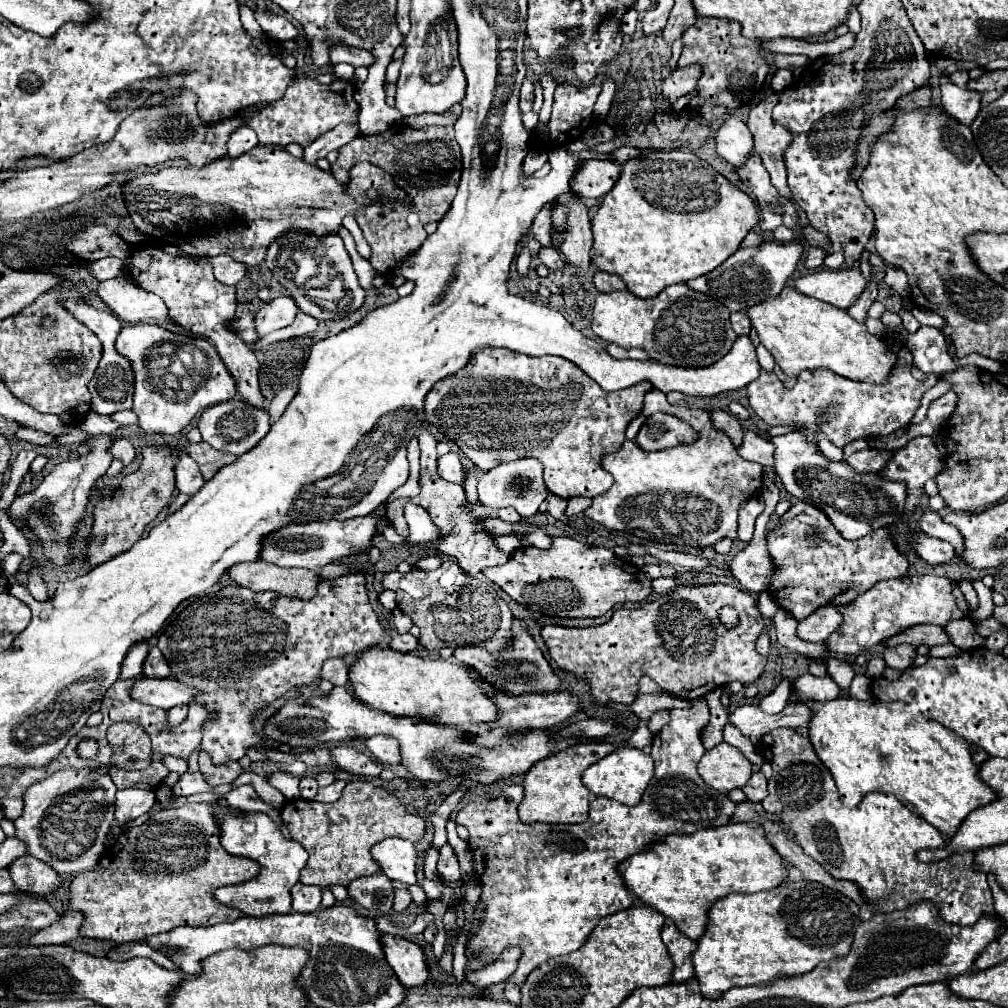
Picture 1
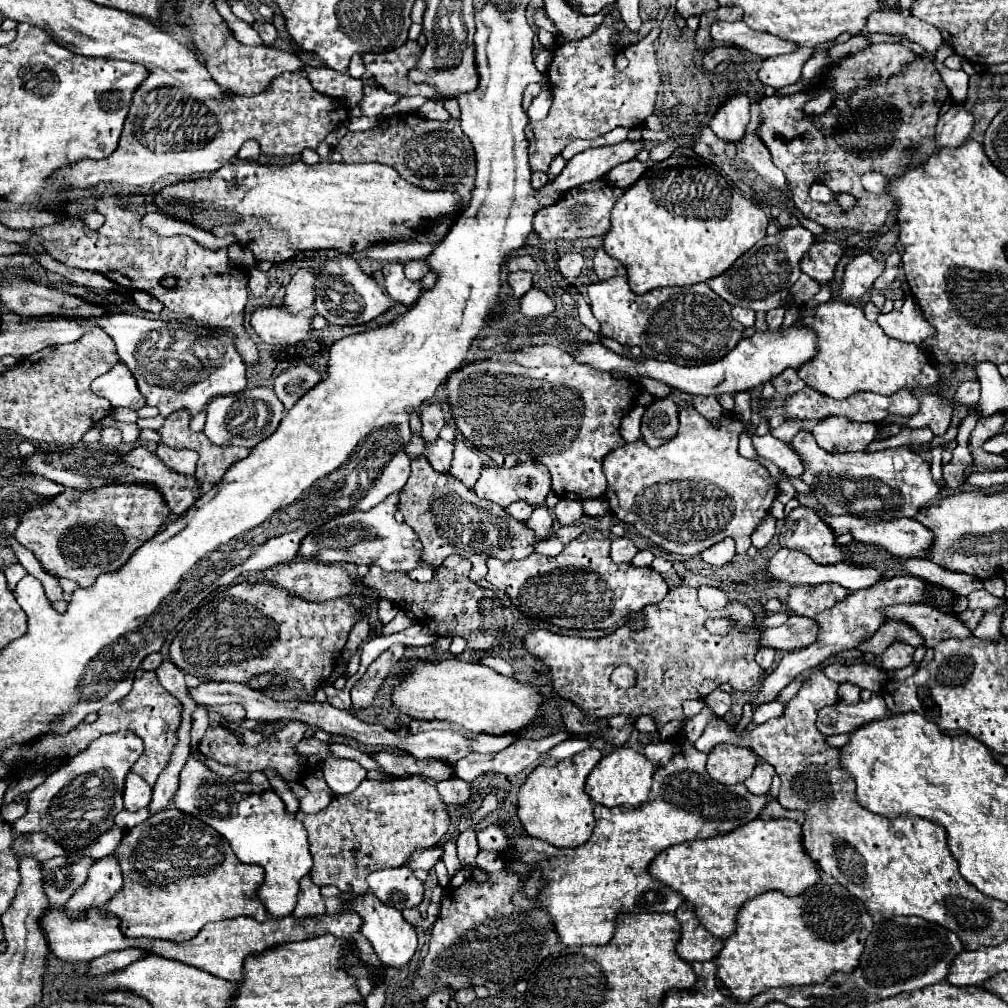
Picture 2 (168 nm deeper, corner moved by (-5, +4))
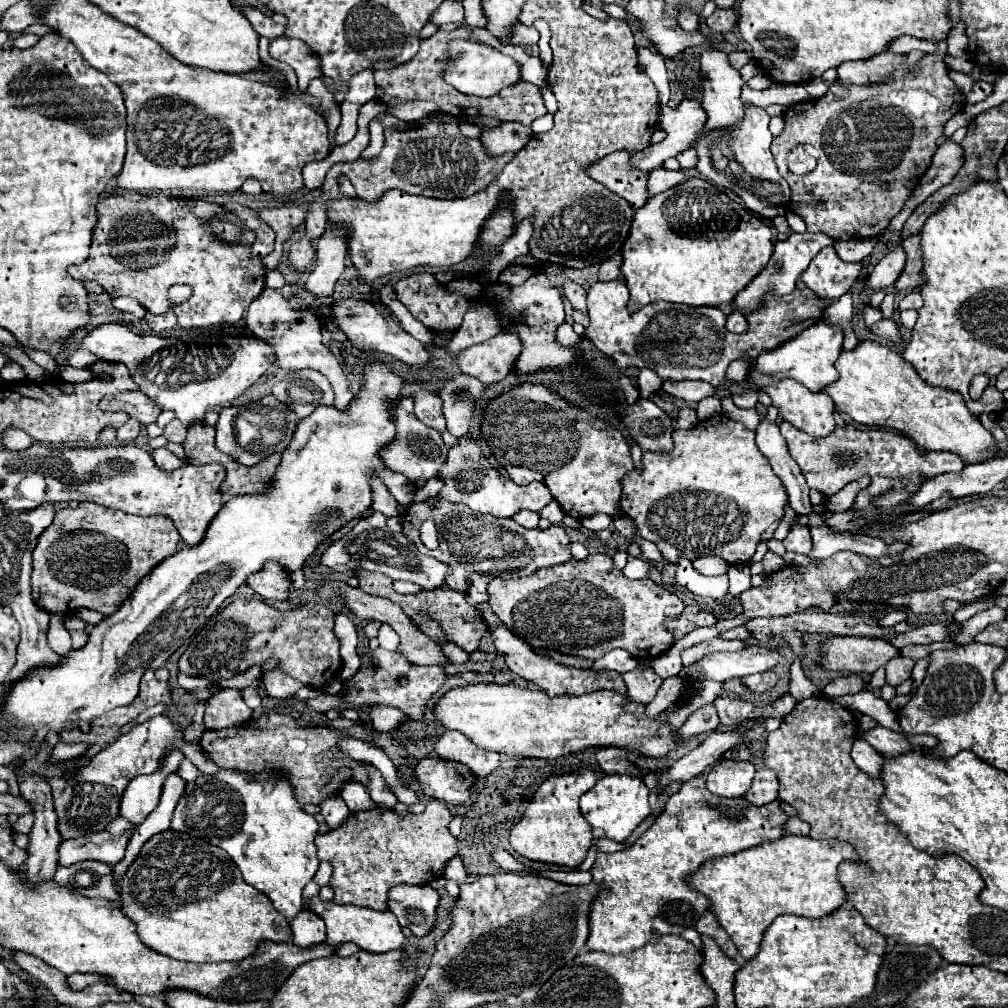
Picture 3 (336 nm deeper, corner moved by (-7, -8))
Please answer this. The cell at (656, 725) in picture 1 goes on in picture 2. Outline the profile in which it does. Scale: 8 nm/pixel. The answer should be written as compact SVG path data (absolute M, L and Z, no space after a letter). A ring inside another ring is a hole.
M675 587L667 593L667 597L655 605L647 605L641 613L643 617L643 629L633 629L631 619L627 619L619 629L613 633L599 637L599 639L583 639L583 637L569 637L569 635L557 635L547 629L539 629L531 635L527 635L525 645L543 659L545 667L551 671L551 679L555 685L555 691L559 697L569 699L577 703L581 709L585 709L593 717L615 717L615 715L627 715L627 717L639 717L639 715L651 715L655 719L657 729L663 725L677 721L681 717L681 701L685 699L705 699L711 691L715 691L719 685L729 683L735 691L751 689L761 677L763 669L755 663L755 653L759 649L759 635L761 629L755 627L755 615L753 611L739 601L729 601L727 607L719 611L707 611L697 601L697 589L693 587ZM709 617L731 617L737 621L735 631L729 635L711 635L705 629L705 619ZM619 665L629 665L637 673L637 681L631 689L619 689L611 685L611 671Z

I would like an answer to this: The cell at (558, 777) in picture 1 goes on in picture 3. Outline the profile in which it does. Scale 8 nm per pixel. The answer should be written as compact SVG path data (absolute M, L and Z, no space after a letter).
M581 769L577 773L559 775L559 777L549 777L529 801L525 817L513 827L509 835L511 847L523 859L577 869L583 863L587 849L593 841L591 827L589 823L585 823L579 811L579 797L587 793L595 783L597 783L597 775L591 769Z

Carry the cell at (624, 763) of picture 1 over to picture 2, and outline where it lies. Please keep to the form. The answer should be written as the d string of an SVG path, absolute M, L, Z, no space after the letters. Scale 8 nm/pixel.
M621 747L613 751L611 755L603 757L595 769L587 777L585 791L595 803L607 805L607 807L617 807L617 805L641 805L647 801L649 789L651 789L651 779L655 773L655 765L641 753L637 753L631 747Z

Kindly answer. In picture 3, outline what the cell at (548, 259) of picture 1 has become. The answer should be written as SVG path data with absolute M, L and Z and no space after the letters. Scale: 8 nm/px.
M567 281L567 283L563 285L563 293L565 293L565 297L569 299L569 303L573 305L573 309L577 309L577 311L581 311L581 313L587 313L587 305L585 305L587 291L585 291L581 285L577 285L577 283L573 283L573 281Z

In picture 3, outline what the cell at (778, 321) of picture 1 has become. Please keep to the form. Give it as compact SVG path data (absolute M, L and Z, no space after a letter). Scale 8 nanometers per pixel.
M863 341L853 351L843 351L837 359L839 383L827 387L825 393L835 401L835 407L859 425L889 427L911 439L919 453L949 451L963 457L967 463L983 463L1003 457L997 439L981 421L967 409L961 395L931 387L889 347L875 341Z

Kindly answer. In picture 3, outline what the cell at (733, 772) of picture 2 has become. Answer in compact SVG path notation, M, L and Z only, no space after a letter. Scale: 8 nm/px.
M717 761L707 773L707 789L719 797L743 797L751 787L755 767L751 761Z

